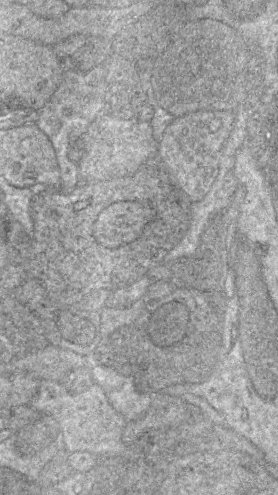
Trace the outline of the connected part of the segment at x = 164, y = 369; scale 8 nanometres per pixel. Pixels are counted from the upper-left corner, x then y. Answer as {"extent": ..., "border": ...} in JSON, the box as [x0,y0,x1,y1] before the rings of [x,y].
{"extent":[108,289,222,392],"border":[[[175,289],[165,298],[146,303],[141,315],[131,326],[114,331],[108,343],[116,355],[125,355],[131,364],[131,379],[140,392],[163,392],[176,384],[200,384],[214,372],[222,347],[222,318],[211,309],[208,299],[197,289]]]}

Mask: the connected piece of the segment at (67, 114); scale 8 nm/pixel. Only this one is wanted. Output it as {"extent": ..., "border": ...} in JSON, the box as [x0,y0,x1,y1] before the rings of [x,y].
{"extent":[35,63,107,190],"border":[[[104,63],[87,72],[77,72],[73,69],[63,71],[59,86],[39,111],[35,124],[48,137],[54,148],[63,190],[72,190],[80,184],[78,165],[68,158],[69,146],[71,142],[82,137],[93,121],[106,113],[104,97],[107,87]]]}

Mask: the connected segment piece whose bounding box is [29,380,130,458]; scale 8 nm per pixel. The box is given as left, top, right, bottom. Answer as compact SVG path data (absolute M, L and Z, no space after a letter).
M41 380L29 406L40 415L50 415L58 422L67 453L89 452L98 458L114 458L121 457L130 449L122 441L127 421L112 407L104 390L95 383L86 391L72 394L60 382Z

